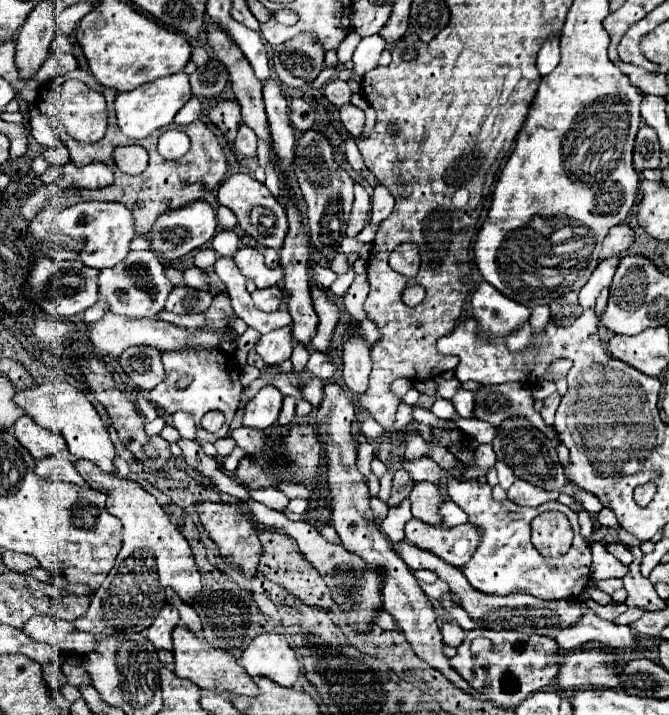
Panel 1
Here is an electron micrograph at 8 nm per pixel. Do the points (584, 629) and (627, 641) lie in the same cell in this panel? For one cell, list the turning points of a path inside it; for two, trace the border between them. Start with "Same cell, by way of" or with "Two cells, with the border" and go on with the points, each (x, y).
Same cell, by way of (618, 634)

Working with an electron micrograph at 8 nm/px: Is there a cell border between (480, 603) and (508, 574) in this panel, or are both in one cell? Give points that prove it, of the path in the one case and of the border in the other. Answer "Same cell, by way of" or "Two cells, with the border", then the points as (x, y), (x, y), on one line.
Two cells, with the border (460, 568), (467, 577), (469, 584), (474, 589), (479, 590), (480, 593), (498, 594), (501, 596), (512, 593), (525, 593), (540, 598)

